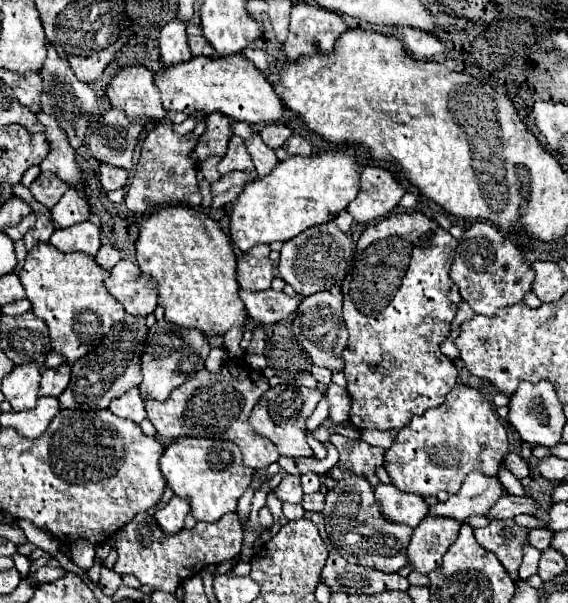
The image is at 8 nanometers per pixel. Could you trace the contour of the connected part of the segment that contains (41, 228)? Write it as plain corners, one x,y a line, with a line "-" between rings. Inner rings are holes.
38,216
34,228
30,228
30,230
26,232
26,236
24,236
26,252
30,252
32,248
36,248
40,242
46,242
46,244
48,244
52,232
54,232
54,224
52,224
50,220
46,220
44,216

